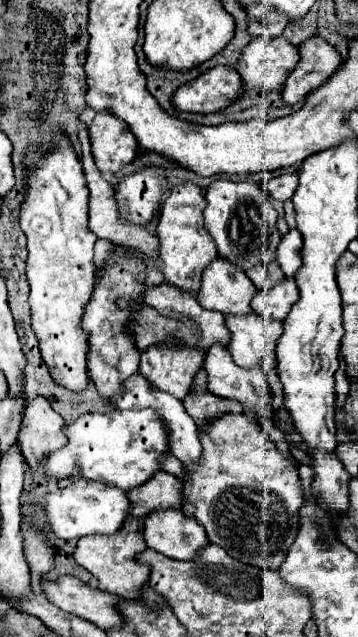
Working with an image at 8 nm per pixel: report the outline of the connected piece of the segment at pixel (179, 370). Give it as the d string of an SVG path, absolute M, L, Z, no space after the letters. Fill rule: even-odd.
M149 345L141 355L139 371L161 391L171 393L177 399L183 399L191 387L193 375L203 367L205 353L201 349L185 349L185 345Z

